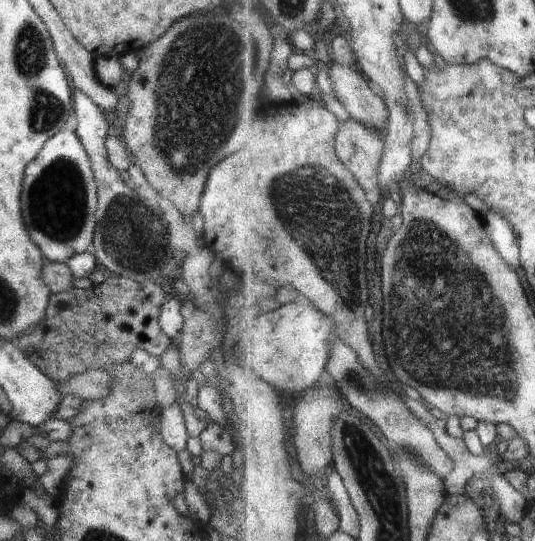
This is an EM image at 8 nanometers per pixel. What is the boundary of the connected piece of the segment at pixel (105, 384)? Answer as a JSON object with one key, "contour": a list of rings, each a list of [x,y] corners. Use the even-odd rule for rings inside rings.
{"contour":[[[107,369],[85,371],[73,379],[57,384],[61,395],[79,395],[83,399],[103,399],[111,393],[111,375]]]}

